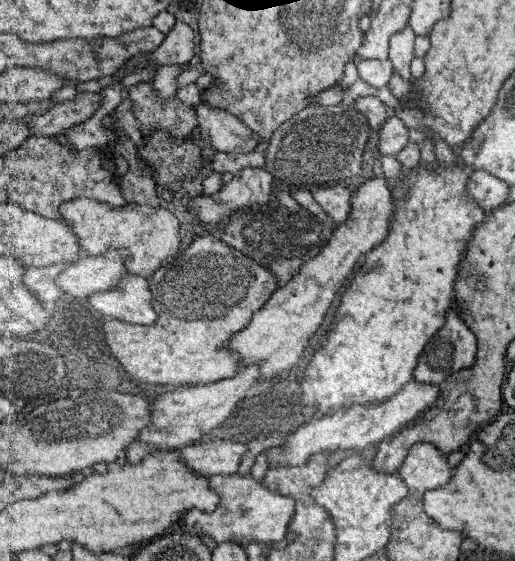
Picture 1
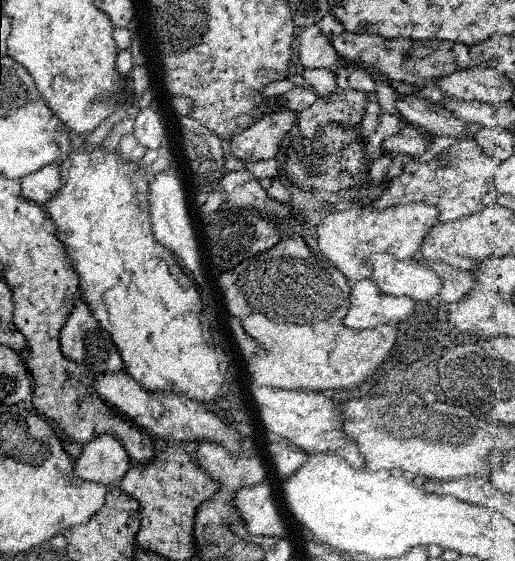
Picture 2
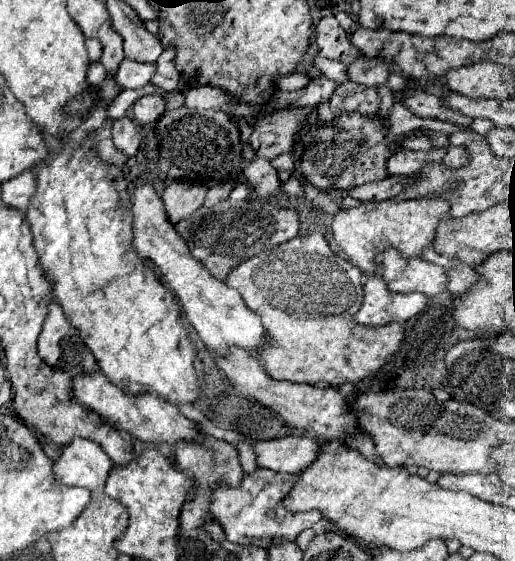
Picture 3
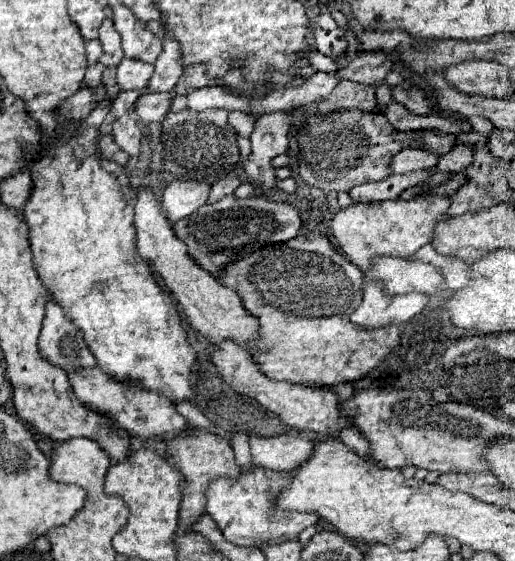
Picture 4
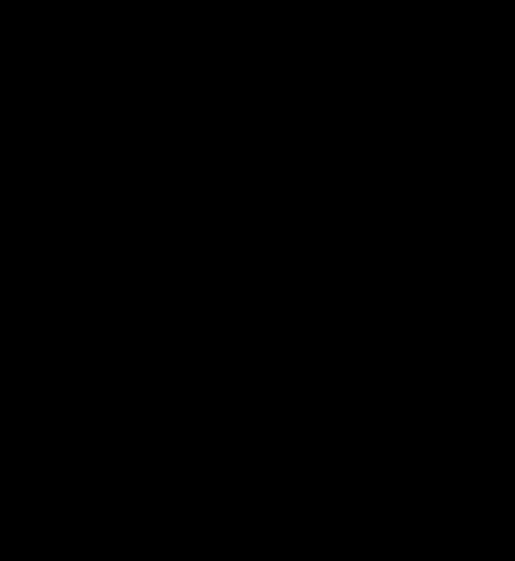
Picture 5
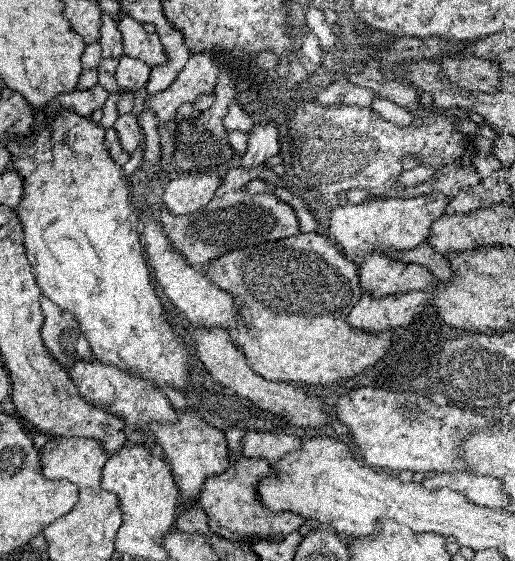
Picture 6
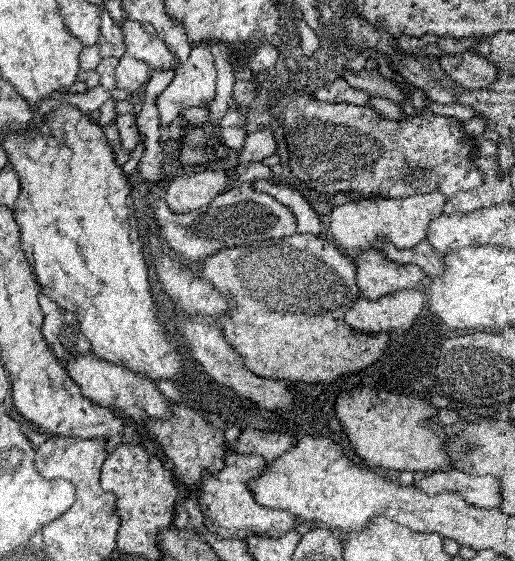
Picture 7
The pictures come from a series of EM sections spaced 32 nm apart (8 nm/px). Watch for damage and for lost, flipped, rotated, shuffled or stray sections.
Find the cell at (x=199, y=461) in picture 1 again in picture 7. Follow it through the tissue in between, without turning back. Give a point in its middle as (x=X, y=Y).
(x=270, y=445)

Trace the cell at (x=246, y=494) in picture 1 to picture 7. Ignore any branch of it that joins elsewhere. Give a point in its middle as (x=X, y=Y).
(x=231, y=511)

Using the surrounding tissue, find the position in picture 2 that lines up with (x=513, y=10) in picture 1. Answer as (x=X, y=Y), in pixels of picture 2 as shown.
(x=24, y=3)

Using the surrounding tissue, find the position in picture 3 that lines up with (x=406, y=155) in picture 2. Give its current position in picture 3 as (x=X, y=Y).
(x=420, y=151)

